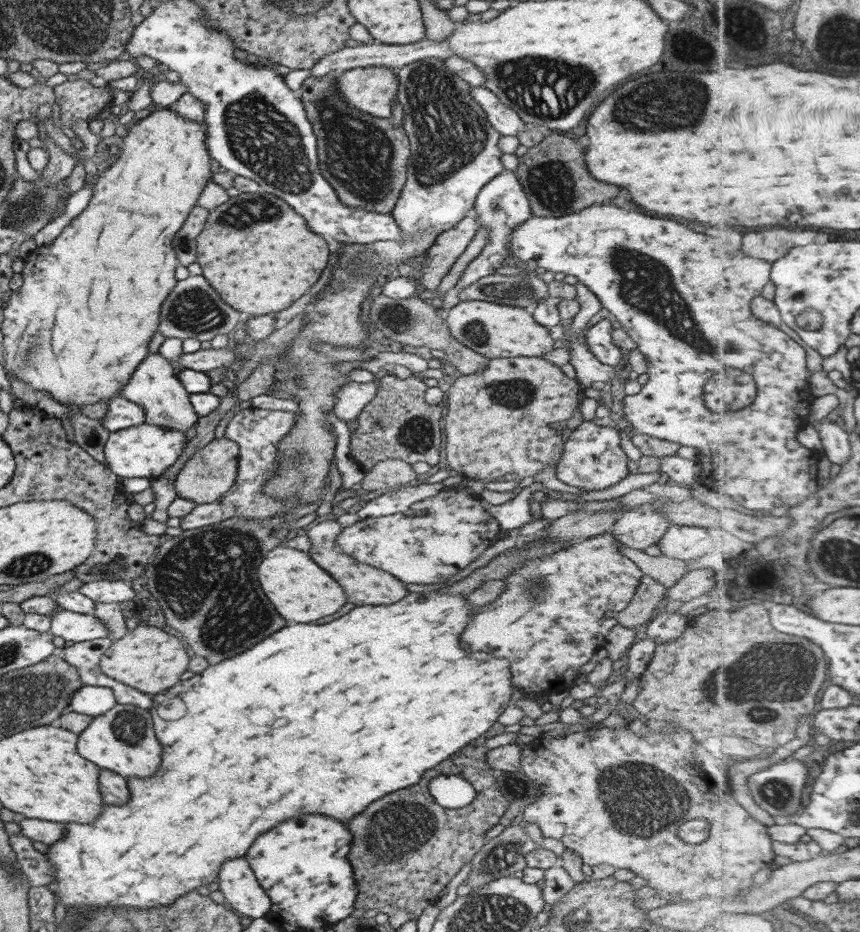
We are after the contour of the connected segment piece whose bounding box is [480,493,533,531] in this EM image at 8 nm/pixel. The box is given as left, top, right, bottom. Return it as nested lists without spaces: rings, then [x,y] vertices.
[[[519,493],[512,500],[501,505],[488,504],[481,497],[480,500],[484,508],[497,518],[502,531],[524,526],[533,520],[529,501],[522,498]]]

